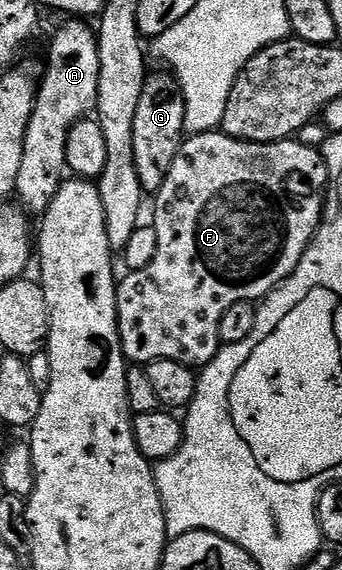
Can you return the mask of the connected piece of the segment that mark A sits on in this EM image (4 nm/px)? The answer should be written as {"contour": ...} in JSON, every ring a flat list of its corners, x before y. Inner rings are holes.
{"contour":[[73,17,65,23,53,35,53,40,49,43,49,60,45,63,45,75,40,76,37,89,37,100,35,109,31,113,31,121,27,125,27,141,23,145,23,165,19,168,17,178,16,198,20,206,26,212,40,217,51,205,55,193,60,189,61,184,67,178,67,141,69,131,79,120,86,118,97,106,97,94,99,93,99,45,97,44,97,33,92,26,88,27,88,22,80,18]]}

